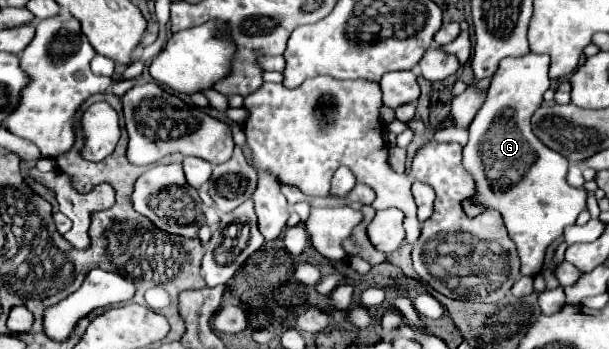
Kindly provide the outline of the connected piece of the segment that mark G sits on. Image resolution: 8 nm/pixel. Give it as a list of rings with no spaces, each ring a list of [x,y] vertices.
[[[527,53],[523,57],[503,59],[491,79],[487,97],[485,97],[479,113],[475,115],[473,123],[469,125],[469,141],[463,147],[463,167],[475,181],[475,195],[471,199],[463,201],[463,211],[469,217],[479,215],[479,211],[485,207],[501,213],[505,227],[509,231],[509,237],[517,247],[517,255],[521,259],[521,275],[525,275],[525,277],[535,277],[541,271],[545,249],[557,237],[563,235],[565,227],[575,225],[577,215],[585,207],[585,199],[587,199],[585,189],[575,189],[567,183],[569,161],[563,159],[563,155],[559,155],[557,151],[543,147],[543,143],[539,143],[539,139],[535,139],[535,135],[531,131],[531,123],[529,123],[531,115],[541,105],[543,93],[549,89],[547,71],[549,71],[547,55]]]

